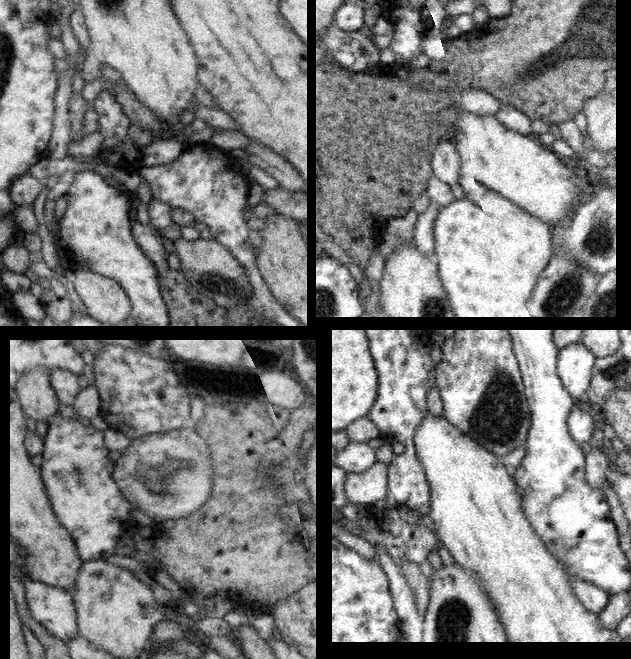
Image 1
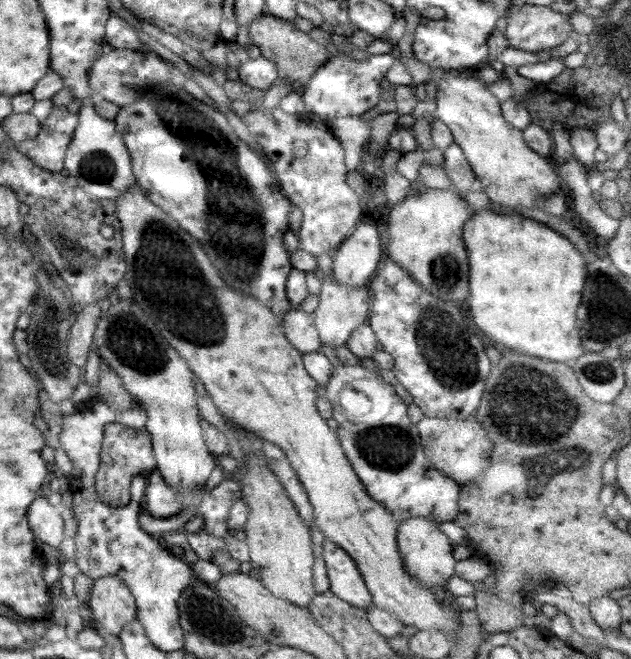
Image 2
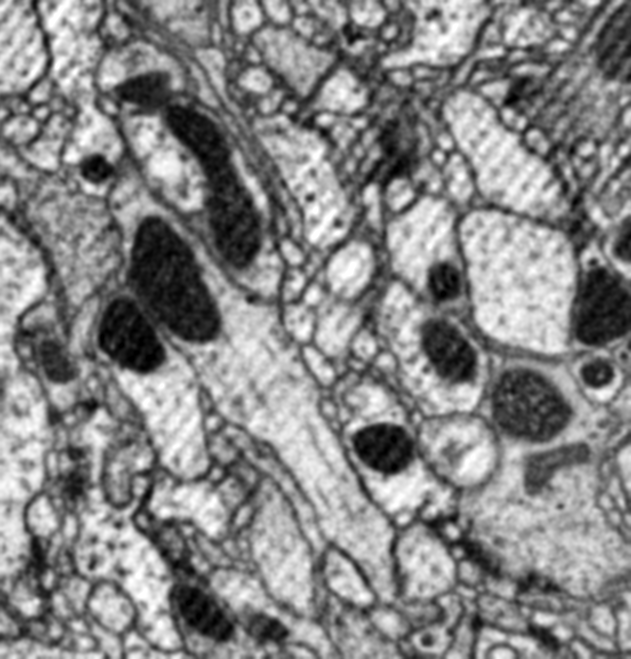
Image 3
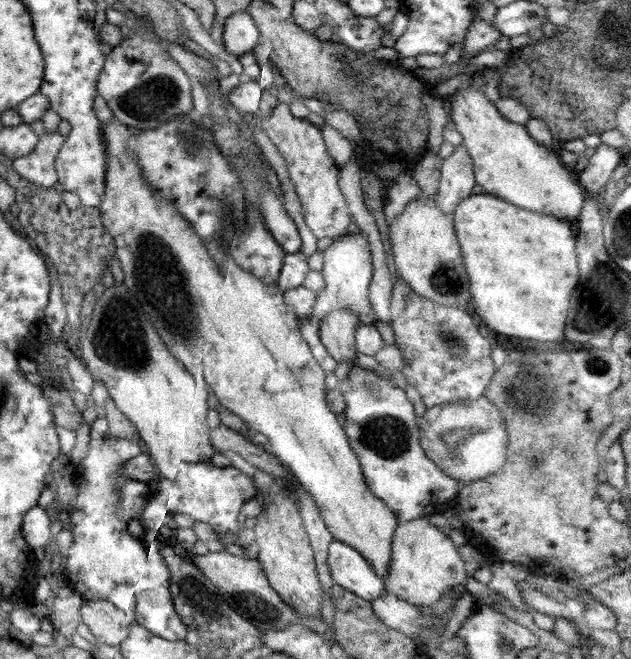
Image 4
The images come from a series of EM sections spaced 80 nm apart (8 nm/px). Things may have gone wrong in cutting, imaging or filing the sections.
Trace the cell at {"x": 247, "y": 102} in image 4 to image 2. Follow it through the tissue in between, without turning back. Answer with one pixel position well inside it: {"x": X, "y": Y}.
{"x": 260, "y": 74}

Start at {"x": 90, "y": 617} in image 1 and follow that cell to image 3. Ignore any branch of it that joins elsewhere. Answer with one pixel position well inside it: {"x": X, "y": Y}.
{"x": 426, "y": 571}

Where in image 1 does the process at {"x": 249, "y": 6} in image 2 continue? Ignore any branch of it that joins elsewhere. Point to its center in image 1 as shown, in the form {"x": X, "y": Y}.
{"x": 574, "y": 365}

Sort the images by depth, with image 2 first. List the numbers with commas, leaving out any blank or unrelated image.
2, 3, 4, 1

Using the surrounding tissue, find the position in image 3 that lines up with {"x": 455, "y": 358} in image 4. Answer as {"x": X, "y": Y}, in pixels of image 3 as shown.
{"x": 452, "y": 369}

